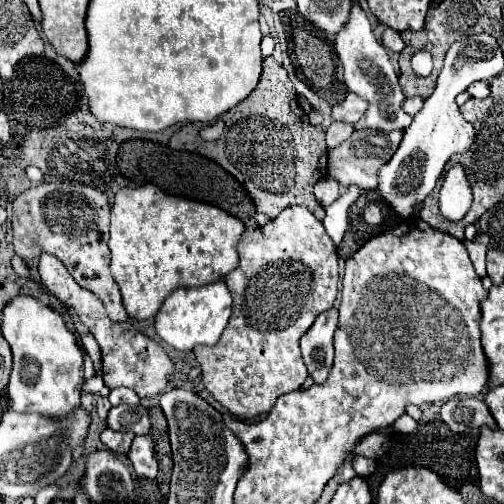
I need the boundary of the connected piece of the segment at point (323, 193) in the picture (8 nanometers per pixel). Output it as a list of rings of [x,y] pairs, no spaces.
[[[325,177],[315,183],[315,197],[323,207],[329,207],[339,197],[339,185],[331,177]]]

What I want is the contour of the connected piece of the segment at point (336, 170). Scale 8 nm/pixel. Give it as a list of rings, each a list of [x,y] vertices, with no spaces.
[[[365,129],[365,131],[355,131],[347,141],[343,141],[339,147],[329,149],[329,175],[341,185],[341,187],[351,187],[357,185],[359,189],[377,189],[377,171],[381,165],[385,165],[393,153],[397,151],[401,143],[401,131],[375,131],[375,129]]]

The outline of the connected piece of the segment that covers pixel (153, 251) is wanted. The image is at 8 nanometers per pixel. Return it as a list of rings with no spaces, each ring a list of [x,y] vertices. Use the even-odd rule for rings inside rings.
[[[153,184],[121,189],[111,209],[111,275],[121,287],[129,317],[149,319],[177,287],[223,281],[239,265],[237,243],[245,225],[223,209],[163,193]]]

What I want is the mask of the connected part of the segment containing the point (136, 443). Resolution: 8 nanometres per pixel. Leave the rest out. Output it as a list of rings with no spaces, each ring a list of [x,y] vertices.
[[[141,435],[133,439],[131,451],[129,451],[129,461],[139,477],[155,479],[157,475],[157,459],[153,453],[153,441],[149,435]]]

